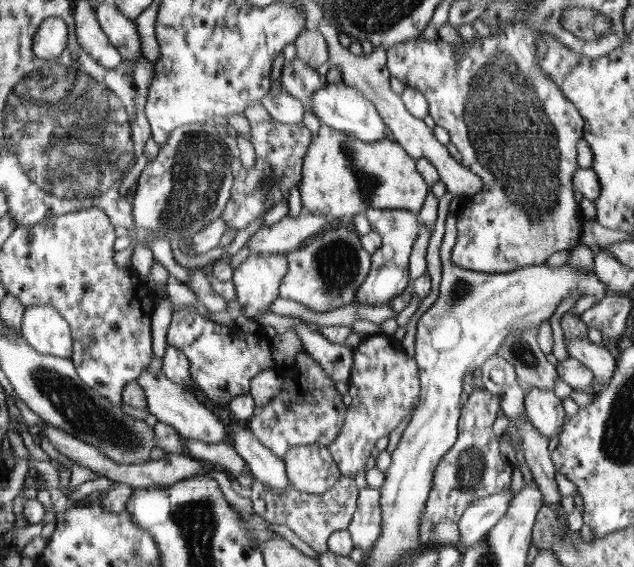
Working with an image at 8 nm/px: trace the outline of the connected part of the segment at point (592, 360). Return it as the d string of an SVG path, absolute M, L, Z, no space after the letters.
M587 337L567 339L565 345L568 356L580 360L594 374L596 382L607 385L614 375L617 363L615 358L603 345L595 345Z

